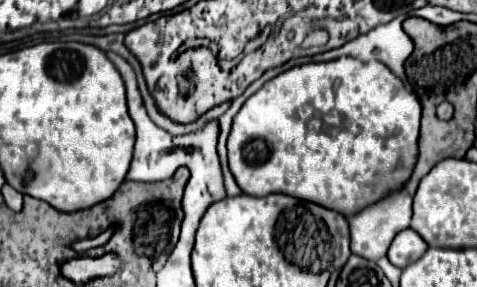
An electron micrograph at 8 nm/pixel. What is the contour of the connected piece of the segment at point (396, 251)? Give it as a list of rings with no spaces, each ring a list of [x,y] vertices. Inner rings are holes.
[[[403,229],[391,243],[387,259],[399,267],[405,269],[409,263],[417,261],[423,253],[427,251],[427,243],[419,237],[419,233],[415,233],[413,229]]]

